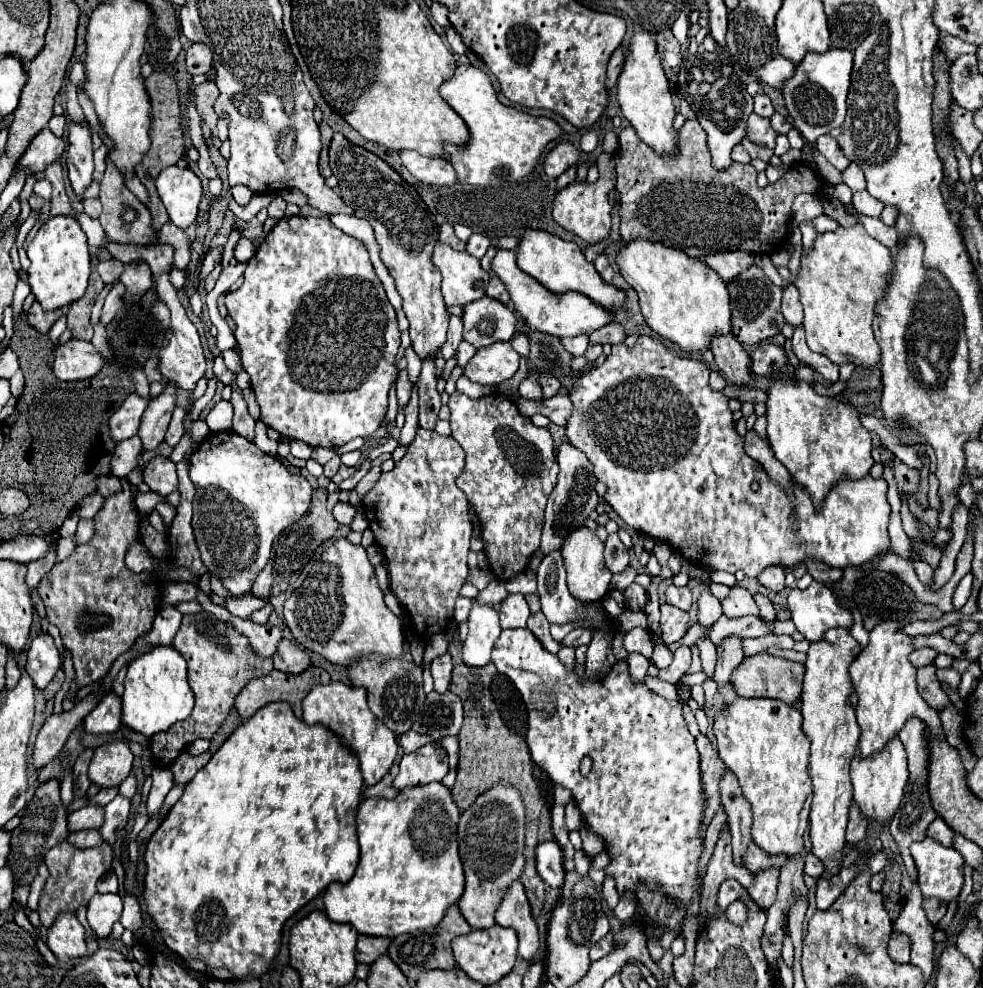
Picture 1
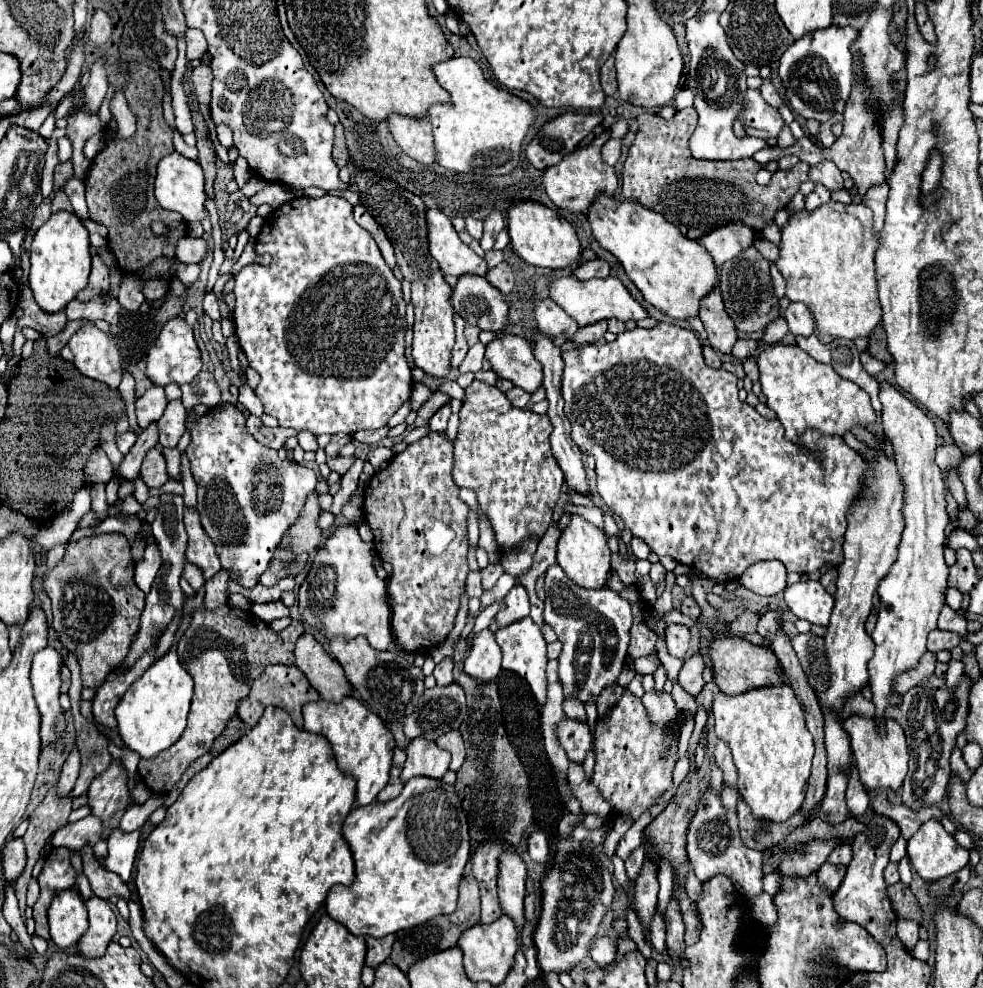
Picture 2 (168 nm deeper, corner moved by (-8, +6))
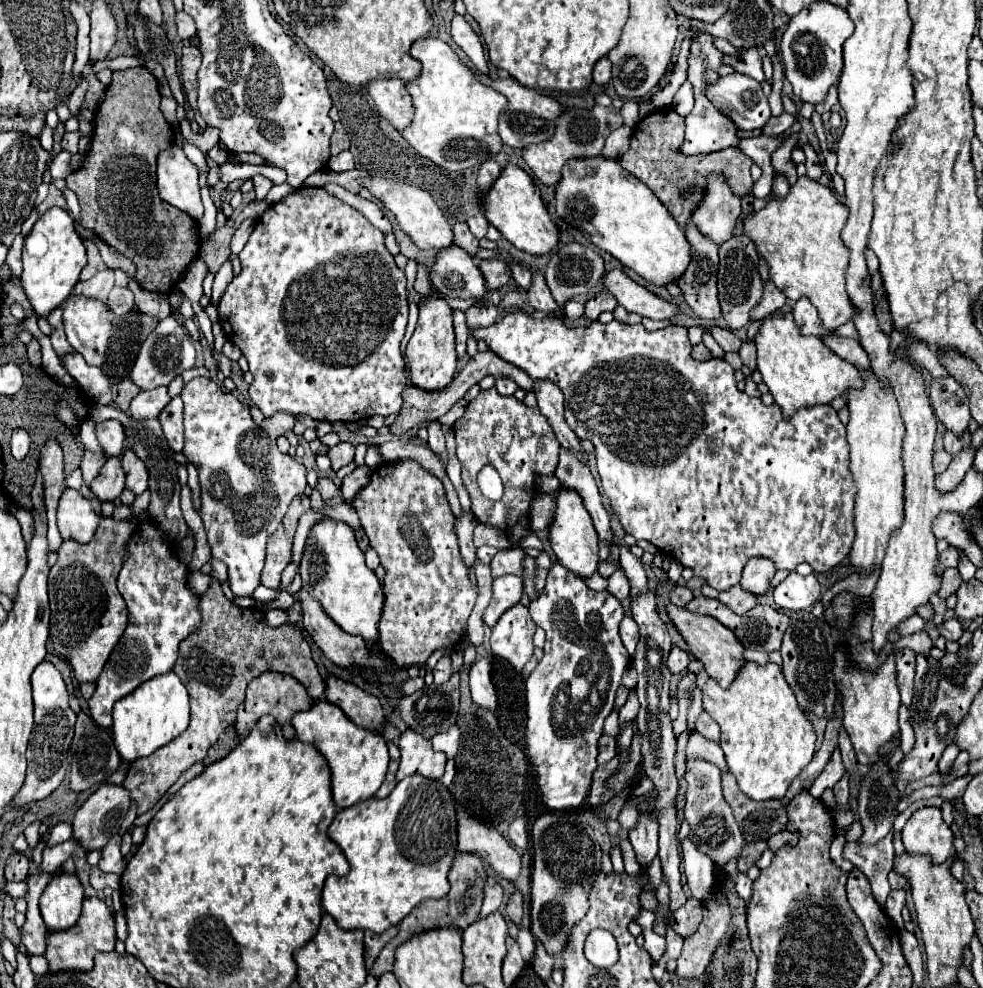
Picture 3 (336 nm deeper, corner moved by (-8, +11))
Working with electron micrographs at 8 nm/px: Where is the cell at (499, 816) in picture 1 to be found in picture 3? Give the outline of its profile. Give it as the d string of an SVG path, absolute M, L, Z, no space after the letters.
M489 877L485 881L485 899L483 899L483 907L481 907L481 917L495 913L499 909L501 901L503 901L503 887L499 885L499 881L495 877Z

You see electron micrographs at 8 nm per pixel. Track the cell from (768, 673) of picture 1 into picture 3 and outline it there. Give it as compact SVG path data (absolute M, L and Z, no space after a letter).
M669 605L667 607L667 613L671 617L671 621L675 623L675 627L679 629L679 633L685 637L691 653L695 655L695 659L703 661L705 663L705 669L709 673L711 679L715 679L721 687L729 687L731 681L737 677L739 669L745 665L745 645L731 633L731 629L727 629L723 623L715 621L713 617L707 617L707 615L699 615L699 613L691 613L683 607L675 607L675 605Z

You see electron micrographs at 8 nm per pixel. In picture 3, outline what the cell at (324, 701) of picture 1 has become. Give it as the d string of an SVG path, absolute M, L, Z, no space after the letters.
M319 701L311 709L295 713L293 727L299 741L315 745L327 759L331 767L331 787L337 807L351 807L359 801L375 797L389 765L387 743L379 731L355 725L337 705L329 701Z

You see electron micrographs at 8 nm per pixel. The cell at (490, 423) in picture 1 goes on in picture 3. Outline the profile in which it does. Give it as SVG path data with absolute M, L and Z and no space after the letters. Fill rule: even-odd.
M497 389L481 391L469 401L465 415L455 421L453 433L457 439L457 457L461 461L461 477L473 503L473 515L479 523L489 523L499 531L511 531L521 519L529 517L531 501L537 493L537 477L553 475L557 469L559 441L551 433L549 421L515 397L503 397ZM493 465L503 479L503 497L499 501L487 499L477 489L477 473L481 467Z

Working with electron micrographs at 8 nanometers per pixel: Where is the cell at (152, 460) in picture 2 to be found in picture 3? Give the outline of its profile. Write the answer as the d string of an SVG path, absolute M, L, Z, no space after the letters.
M131 449L123 453L123 471L127 475L125 487L135 495L141 495L147 489L147 465L143 465L143 461L139 461L139 457L131 453Z

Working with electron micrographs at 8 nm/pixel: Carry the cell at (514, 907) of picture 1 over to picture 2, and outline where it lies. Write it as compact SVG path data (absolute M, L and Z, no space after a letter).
M503 852L499 856L499 872L497 872L497 890L501 908L507 916L511 916L521 928L525 924L523 918L523 898L525 898L525 878L527 866L517 852Z

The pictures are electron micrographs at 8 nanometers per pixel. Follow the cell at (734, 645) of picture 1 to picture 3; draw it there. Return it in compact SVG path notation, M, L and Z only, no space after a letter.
M733 585L733 587L727 589L727 591L721 591L721 593L719 593L719 601L725 603L731 611L735 611L735 613L739 613L739 615L751 611L751 609L757 605L755 597L753 597L751 593L747 593L747 591L743 591L739 585Z

